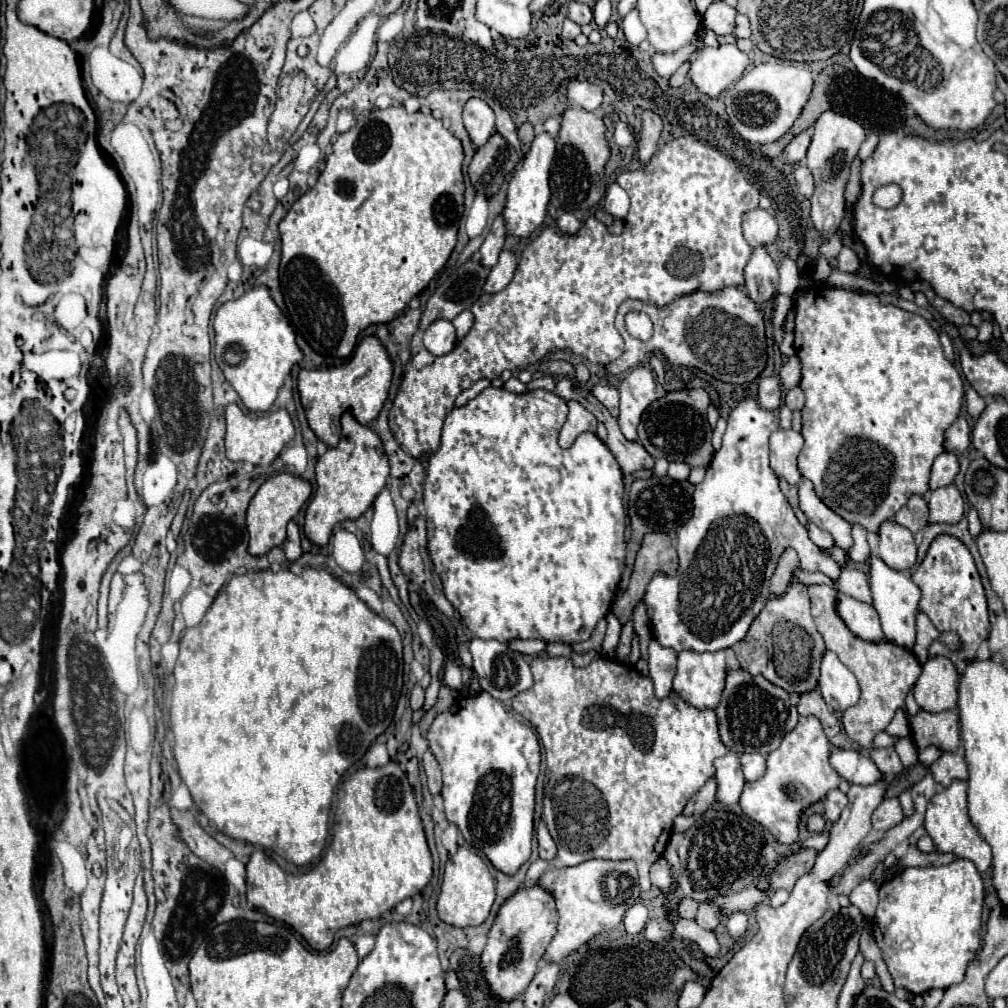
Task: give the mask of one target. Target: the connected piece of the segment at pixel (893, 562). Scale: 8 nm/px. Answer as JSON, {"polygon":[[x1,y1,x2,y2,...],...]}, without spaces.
{"polygon":[[885,522,879,528,879,556,889,568,909,570,917,560,913,534,895,522]]}

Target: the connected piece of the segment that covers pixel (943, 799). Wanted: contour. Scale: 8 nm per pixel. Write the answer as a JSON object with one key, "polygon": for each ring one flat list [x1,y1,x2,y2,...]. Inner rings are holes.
{"polygon":[[953,780,951,786,943,788,929,800,925,814,925,830,933,838,939,852,953,852,959,858,967,858,977,866,979,872,985,872,991,866,991,848,967,816,967,782]]}

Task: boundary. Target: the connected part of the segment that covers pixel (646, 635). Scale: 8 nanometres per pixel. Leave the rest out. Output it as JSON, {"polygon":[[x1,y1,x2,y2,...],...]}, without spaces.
{"polygon":[[637,604,635,612,633,612,633,622,635,622,635,632,639,638,641,658,647,658,647,644,653,638,651,636,651,628,649,628,649,618,645,612,645,604]]}

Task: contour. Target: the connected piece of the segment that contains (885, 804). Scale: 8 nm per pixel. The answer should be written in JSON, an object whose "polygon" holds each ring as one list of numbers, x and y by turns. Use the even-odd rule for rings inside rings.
{"polygon":[[889,798,889,800,883,800,879,804,879,808,873,812,871,816,873,820,873,828,875,830,891,830,893,826,901,824,905,820,905,814,903,814,903,808,899,804,897,798]]}

